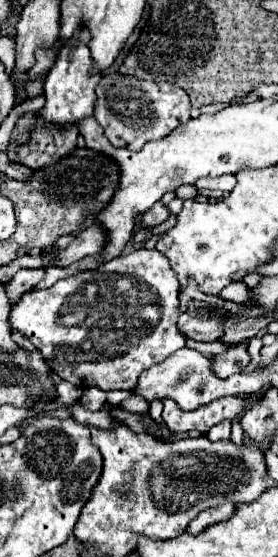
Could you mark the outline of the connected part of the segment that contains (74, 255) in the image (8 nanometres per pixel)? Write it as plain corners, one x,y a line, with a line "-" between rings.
94,223
90,229
82,231
68,247
60,249
60,247
50,247
50,249
42,249
42,257
52,257
54,259
54,267
70,267
72,263
80,261
82,257
88,255
96,255
104,249
104,229

